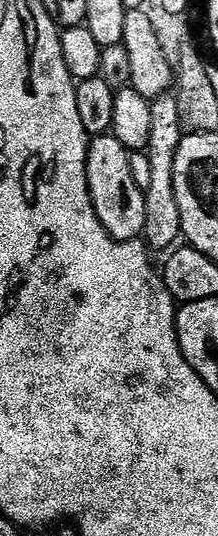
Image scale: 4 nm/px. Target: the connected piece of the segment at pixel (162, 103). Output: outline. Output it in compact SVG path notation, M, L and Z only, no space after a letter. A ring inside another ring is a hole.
M166 93L157 96L151 103L151 137L147 148L147 156L149 155L149 187L144 188L145 193L145 229L143 239L146 244L154 252L161 251L164 247L172 248L174 244L182 238L181 218L179 217L179 205L175 201L175 185L173 184L173 166L175 165L175 153L181 144L181 136L183 134L183 124L179 117L179 109L177 108L176 94Z

